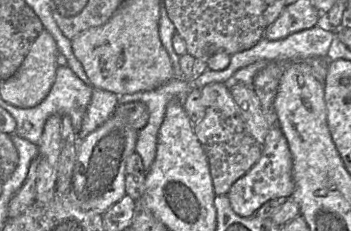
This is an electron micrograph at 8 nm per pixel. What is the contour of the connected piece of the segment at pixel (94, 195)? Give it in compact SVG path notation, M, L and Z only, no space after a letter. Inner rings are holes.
M112 115L103 125L79 141L72 187L83 210L104 214L126 195L126 163L136 151L138 131Z

